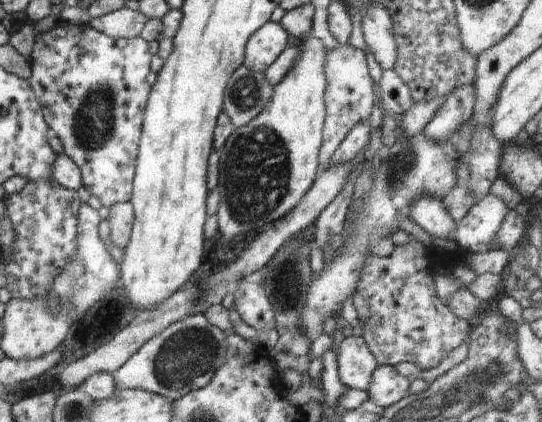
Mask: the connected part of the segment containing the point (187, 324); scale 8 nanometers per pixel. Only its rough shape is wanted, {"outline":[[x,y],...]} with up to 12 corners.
{"outline":[[203,312],[147,340],[116,392],[178,400],[225,361],[226,333]]}

